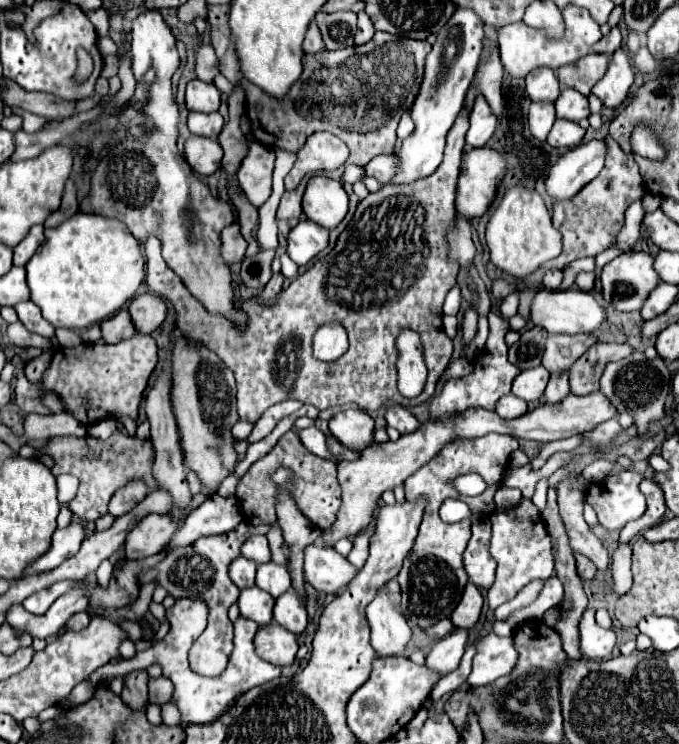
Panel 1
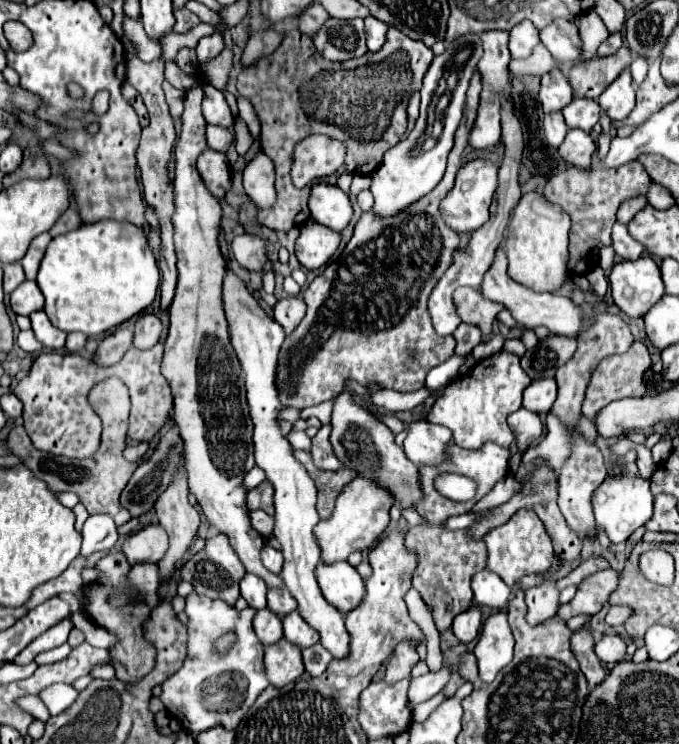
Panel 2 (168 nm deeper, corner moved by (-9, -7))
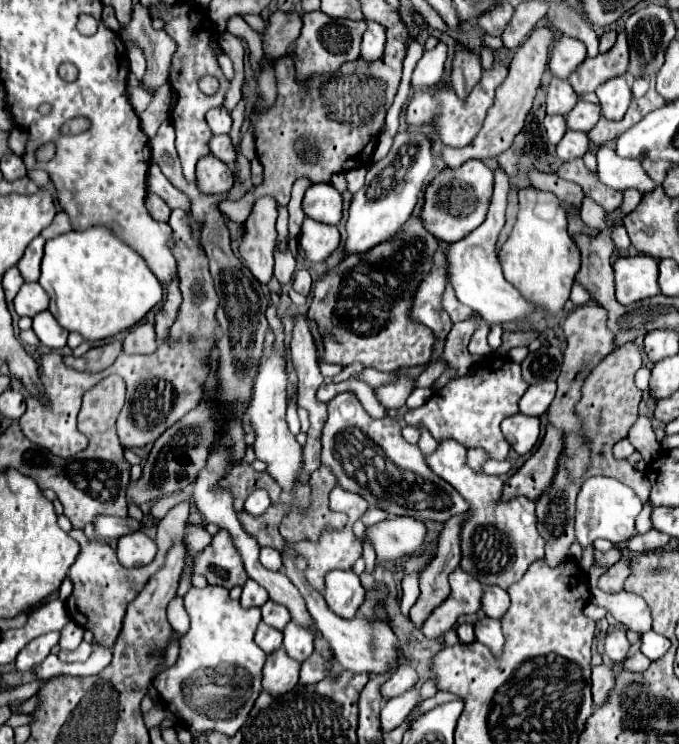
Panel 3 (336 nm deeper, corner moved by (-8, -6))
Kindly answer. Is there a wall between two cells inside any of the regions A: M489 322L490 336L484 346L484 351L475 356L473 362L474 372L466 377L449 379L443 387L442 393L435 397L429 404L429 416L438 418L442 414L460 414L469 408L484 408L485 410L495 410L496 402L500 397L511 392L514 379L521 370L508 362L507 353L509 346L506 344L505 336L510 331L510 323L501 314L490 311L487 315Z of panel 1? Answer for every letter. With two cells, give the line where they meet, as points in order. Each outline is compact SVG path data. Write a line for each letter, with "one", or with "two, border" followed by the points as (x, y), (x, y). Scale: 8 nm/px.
A: one

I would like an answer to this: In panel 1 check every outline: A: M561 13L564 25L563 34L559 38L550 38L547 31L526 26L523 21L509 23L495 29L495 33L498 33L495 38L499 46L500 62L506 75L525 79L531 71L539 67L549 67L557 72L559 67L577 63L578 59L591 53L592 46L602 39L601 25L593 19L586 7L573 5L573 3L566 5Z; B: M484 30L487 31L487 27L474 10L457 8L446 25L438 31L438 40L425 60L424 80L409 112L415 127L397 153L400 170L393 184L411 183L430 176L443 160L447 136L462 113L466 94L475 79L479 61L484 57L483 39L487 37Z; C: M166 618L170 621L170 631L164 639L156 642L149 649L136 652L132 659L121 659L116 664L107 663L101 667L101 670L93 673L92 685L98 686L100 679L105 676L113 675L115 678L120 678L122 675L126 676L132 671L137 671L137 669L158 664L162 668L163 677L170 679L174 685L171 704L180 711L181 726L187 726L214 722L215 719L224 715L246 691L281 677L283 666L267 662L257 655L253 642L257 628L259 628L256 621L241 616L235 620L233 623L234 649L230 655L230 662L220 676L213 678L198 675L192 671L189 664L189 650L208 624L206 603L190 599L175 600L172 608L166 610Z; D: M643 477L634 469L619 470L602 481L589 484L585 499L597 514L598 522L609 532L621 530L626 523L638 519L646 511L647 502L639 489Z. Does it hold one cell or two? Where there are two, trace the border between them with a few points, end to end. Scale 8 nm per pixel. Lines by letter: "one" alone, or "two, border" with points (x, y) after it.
A: one
B: one
C: one
D: one

